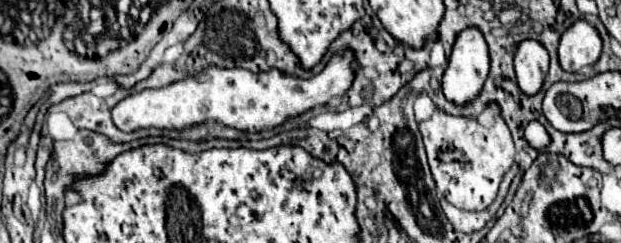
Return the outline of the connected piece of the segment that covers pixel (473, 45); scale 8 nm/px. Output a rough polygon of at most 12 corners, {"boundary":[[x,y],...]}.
{"boundary":[[475,27],[457,35],[443,75],[447,101],[473,101],[489,75]]}

